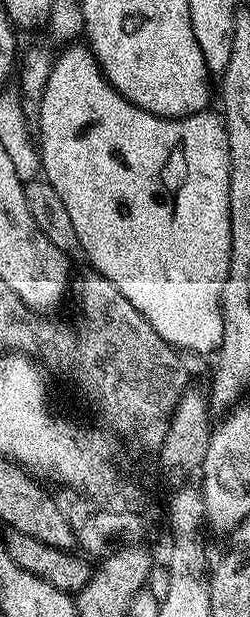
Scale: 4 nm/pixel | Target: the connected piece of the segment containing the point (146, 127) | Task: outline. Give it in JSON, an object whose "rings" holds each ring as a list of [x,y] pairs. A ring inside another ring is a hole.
{"rings":[[[73,43],[68,47],[60,50],[61,55],[56,56],[52,62],[50,78],[47,79],[46,91],[43,92],[42,109],[40,115],[39,131],[41,131],[41,139],[39,137],[39,150],[41,157],[41,168],[43,170],[44,180],[51,183],[51,187],[55,187],[55,191],[59,191],[59,199],[63,199],[63,204],[67,207],[67,212],[71,215],[71,224],[75,226],[75,235],[80,252],[85,252],[89,256],[89,261],[98,269],[101,277],[111,279],[111,283],[115,283],[115,287],[119,287],[119,291],[123,291],[124,297],[135,306],[135,311],[139,311],[143,315],[143,319],[147,319],[147,323],[151,323],[151,327],[155,327],[155,331],[169,345],[178,351],[189,353],[209,353],[217,351],[223,339],[223,319],[221,318],[221,296],[223,295],[224,281],[227,279],[228,264],[231,263],[231,219],[229,218],[229,157],[228,157],[228,135],[225,133],[225,122],[220,116],[213,111],[196,113],[190,117],[157,117],[154,113],[143,111],[139,107],[135,107],[127,99],[123,99],[123,95],[119,95],[109,86],[109,80],[103,76],[101,69],[97,66],[97,60],[93,58],[93,53],[89,49],[88,44]]]}

